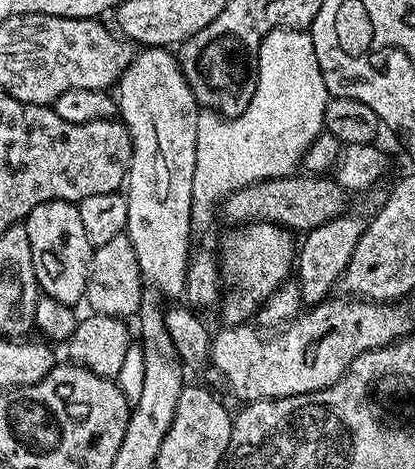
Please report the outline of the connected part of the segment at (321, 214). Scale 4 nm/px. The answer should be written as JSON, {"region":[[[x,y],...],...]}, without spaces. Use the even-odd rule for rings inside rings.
{"region":[[[292,173],[280,179],[263,179],[245,189],[231,192],[221,204],[221,215],[222,218],[224,215],[227,219],[235,219],[231,221],[266,221],[277,223],[295,233],[306,233],[344,214],[348,210],[347,199],[349,193],[334,178]]]}

